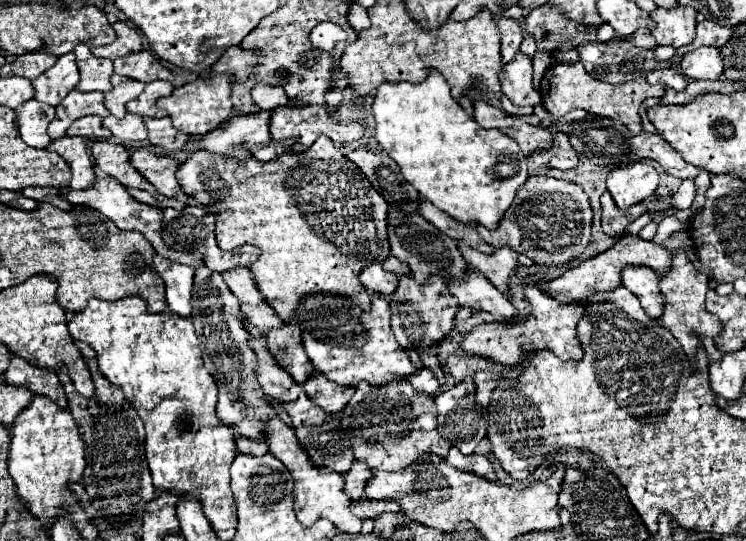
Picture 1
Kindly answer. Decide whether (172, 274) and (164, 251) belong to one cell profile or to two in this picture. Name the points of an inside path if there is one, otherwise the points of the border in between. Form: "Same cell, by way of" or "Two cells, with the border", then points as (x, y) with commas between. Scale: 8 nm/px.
Two cells, with the border (156, 255), (165, 257), (165, 259), (175, 263), (188, 265), (196, 270)

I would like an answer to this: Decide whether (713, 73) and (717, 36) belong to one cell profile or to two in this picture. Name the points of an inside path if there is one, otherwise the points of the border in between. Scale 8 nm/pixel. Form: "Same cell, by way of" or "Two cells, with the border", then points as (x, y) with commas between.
Two cells, with the border (683, 57), (687, 53), (690, 53), (691, 51), (698, 49), (700, 46), (715, 46), (720, 48)

